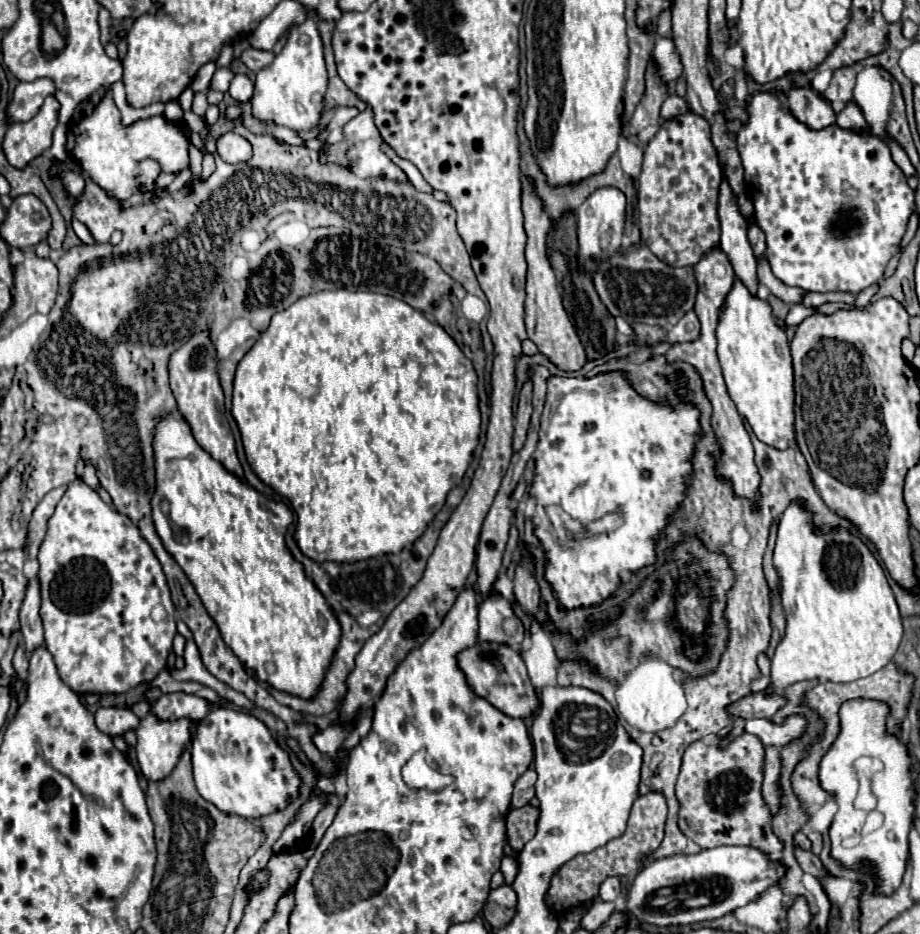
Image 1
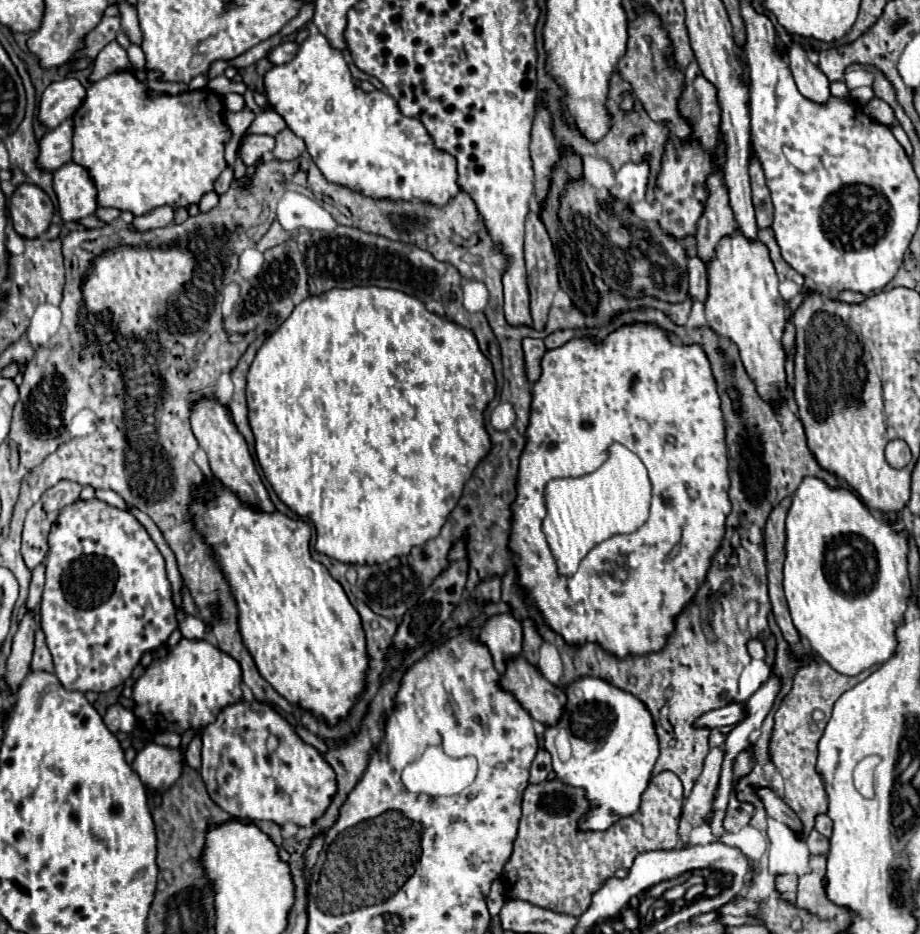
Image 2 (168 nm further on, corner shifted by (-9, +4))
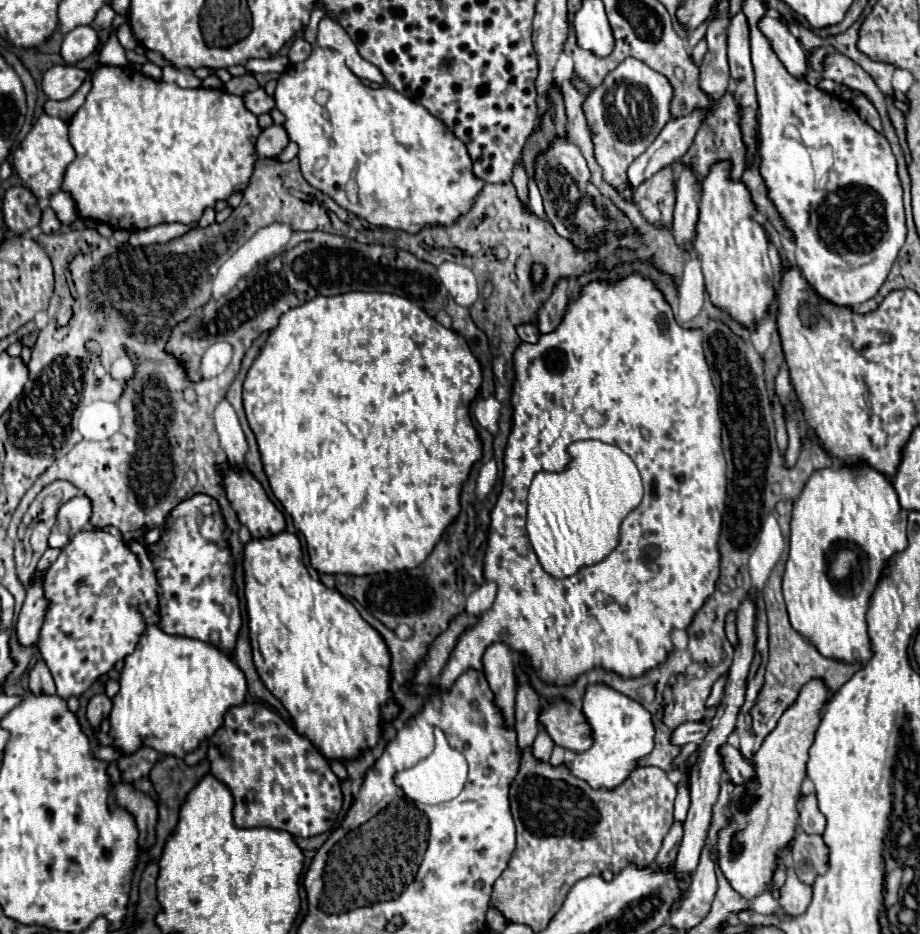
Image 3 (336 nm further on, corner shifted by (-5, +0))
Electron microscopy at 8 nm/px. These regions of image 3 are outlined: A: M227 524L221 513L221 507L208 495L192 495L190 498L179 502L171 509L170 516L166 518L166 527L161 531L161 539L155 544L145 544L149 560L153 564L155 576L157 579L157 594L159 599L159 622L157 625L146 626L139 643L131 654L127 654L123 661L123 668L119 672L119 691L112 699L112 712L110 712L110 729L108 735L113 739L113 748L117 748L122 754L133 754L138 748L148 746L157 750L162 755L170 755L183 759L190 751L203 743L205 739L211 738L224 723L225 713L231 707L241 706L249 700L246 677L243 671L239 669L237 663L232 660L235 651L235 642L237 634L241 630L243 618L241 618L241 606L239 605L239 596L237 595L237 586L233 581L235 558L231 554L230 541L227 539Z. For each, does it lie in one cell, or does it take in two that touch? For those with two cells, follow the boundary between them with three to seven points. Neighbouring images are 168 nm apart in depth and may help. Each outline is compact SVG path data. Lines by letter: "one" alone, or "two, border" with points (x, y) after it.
A: two, border (155, 625), (166, 633), (206, 641), (231, 657)

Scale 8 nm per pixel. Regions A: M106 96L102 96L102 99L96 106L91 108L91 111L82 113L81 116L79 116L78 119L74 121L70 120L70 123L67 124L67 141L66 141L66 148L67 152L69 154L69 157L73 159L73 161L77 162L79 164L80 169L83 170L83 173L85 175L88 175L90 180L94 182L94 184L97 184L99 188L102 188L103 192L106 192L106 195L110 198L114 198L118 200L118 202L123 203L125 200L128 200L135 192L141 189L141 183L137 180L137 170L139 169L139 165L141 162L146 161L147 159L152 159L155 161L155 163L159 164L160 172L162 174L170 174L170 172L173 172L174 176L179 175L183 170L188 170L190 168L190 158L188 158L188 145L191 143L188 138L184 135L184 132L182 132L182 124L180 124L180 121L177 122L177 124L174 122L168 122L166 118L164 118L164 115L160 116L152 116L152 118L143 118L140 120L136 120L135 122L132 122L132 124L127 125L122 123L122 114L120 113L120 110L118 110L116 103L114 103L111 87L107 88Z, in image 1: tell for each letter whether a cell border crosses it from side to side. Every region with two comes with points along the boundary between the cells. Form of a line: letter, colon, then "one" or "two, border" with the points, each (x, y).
A: one

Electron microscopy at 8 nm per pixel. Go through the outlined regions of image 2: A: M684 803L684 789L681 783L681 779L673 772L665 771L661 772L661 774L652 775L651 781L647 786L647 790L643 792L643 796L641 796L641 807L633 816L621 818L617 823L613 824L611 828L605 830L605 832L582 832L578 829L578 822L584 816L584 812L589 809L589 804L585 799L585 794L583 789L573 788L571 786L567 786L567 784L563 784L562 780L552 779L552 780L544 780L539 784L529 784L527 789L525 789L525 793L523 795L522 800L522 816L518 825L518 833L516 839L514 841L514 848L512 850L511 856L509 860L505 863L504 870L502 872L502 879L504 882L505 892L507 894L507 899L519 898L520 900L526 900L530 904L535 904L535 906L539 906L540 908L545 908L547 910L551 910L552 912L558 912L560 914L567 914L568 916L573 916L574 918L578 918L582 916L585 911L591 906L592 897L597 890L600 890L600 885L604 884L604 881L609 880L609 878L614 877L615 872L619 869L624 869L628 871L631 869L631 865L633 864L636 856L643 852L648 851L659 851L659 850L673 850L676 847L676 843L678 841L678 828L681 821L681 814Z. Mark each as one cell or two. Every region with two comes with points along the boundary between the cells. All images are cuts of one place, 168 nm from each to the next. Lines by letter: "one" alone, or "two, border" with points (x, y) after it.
A: one

